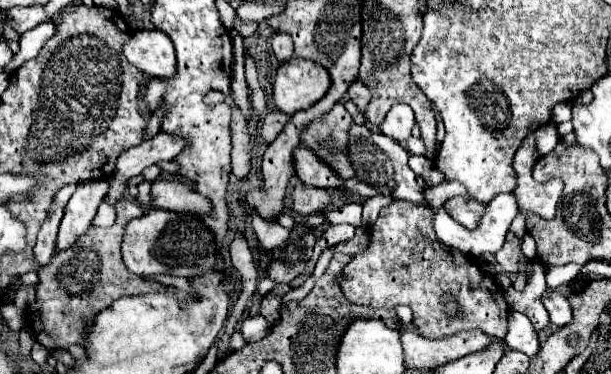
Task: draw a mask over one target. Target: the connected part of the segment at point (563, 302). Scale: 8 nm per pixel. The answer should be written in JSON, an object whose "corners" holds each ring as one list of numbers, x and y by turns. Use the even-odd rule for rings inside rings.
{"corners":[[545,293,543,303,545,303,545,309,549,311,549,317,551,317,553,325,565,327,573,319,571,305,569,305,569,301,563,293]]}

